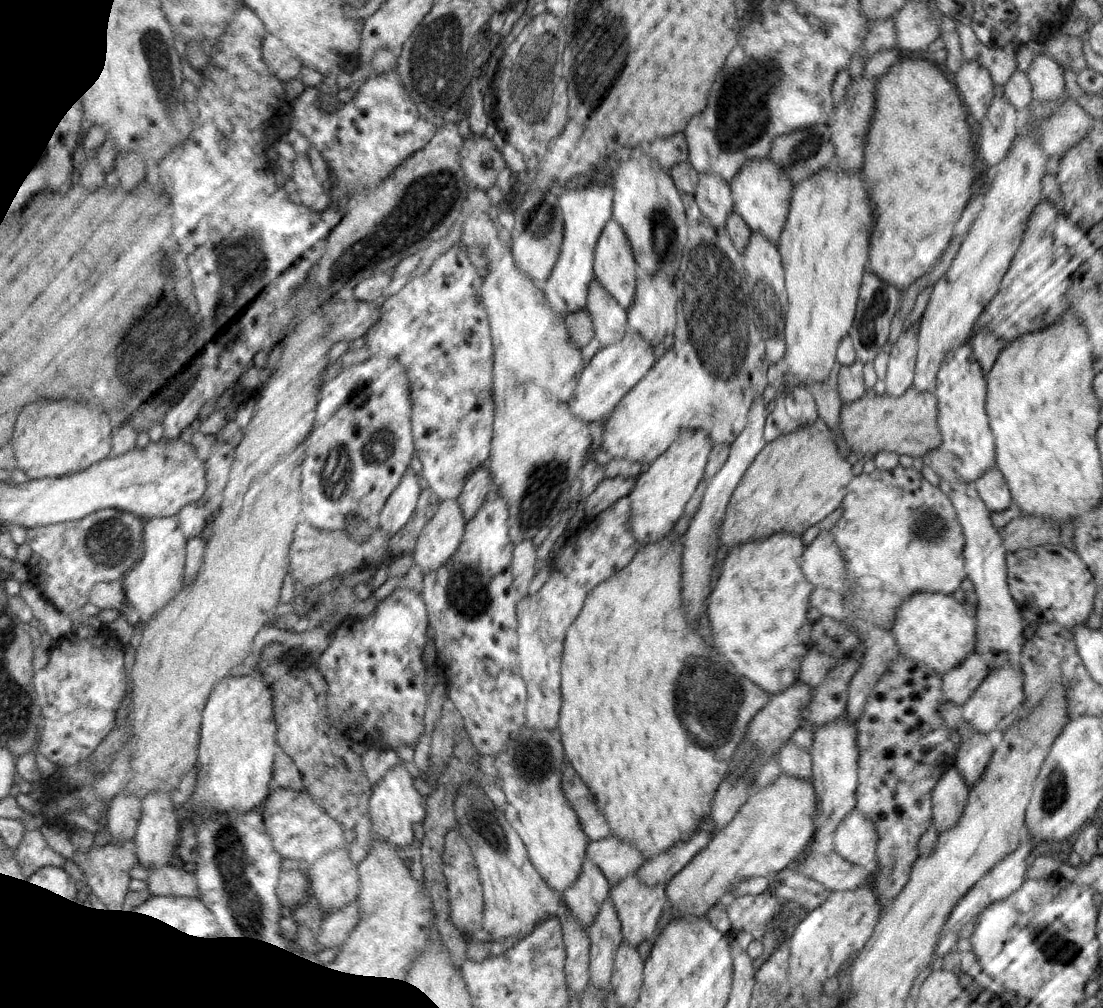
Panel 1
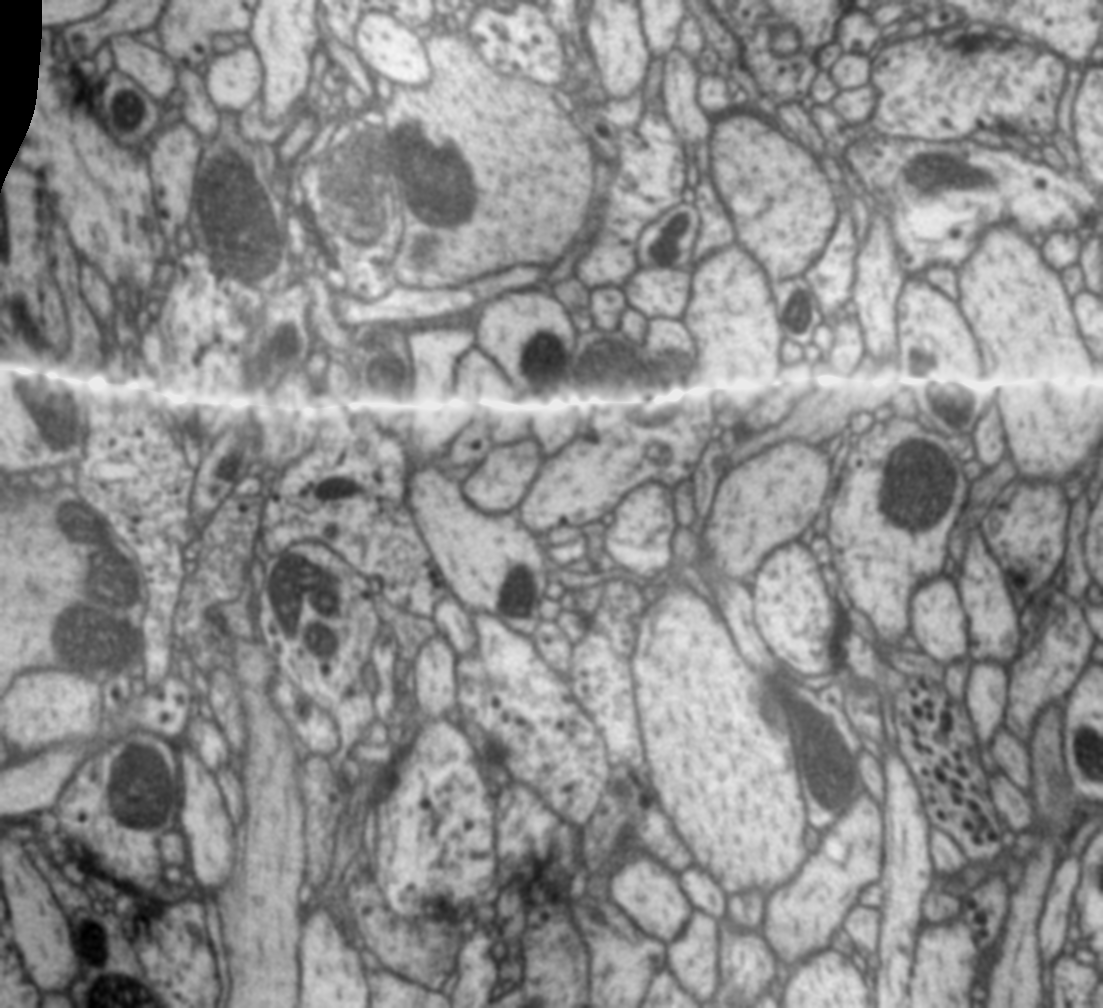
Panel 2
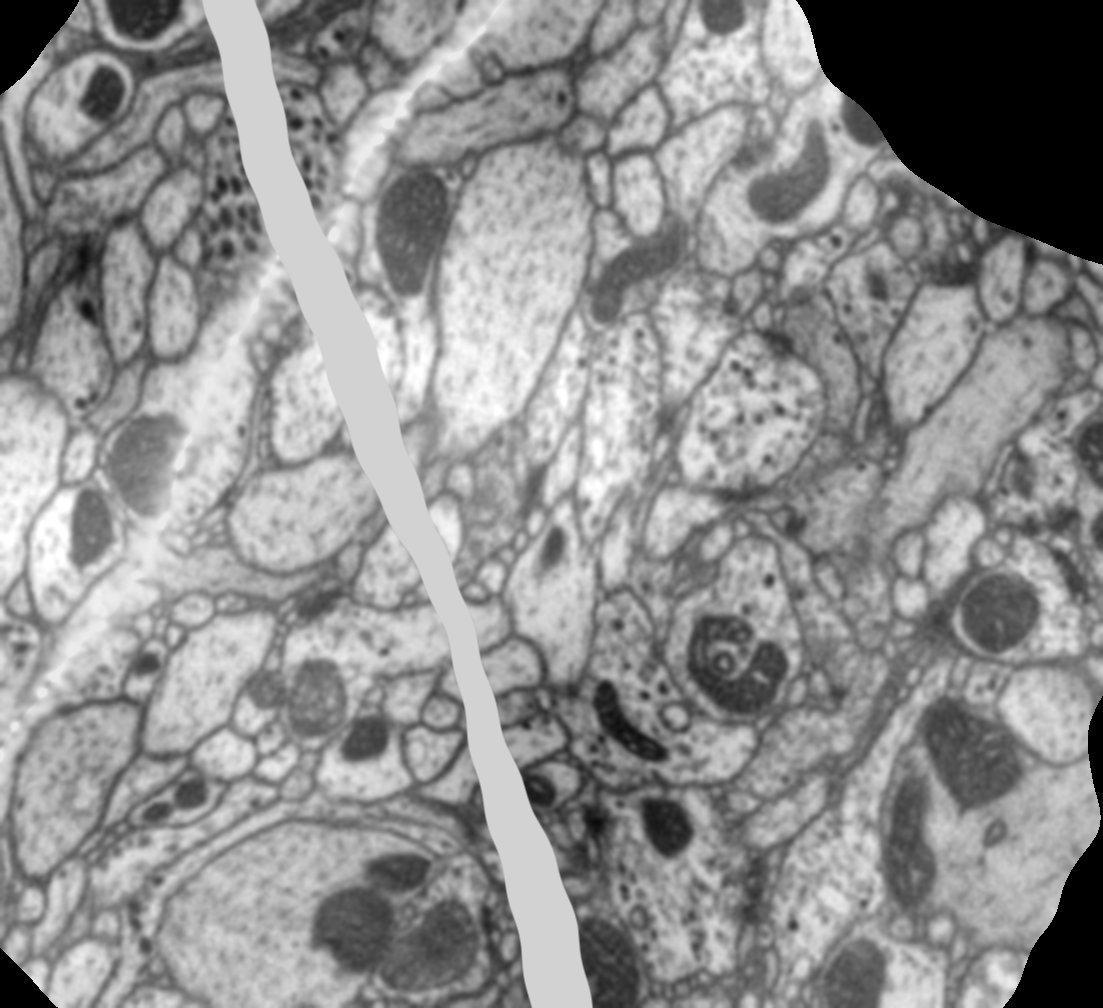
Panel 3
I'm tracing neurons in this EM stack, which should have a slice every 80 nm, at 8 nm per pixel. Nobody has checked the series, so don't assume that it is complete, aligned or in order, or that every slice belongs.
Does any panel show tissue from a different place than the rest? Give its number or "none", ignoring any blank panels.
none

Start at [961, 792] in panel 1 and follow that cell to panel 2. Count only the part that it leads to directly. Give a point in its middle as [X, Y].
[1014, 810]

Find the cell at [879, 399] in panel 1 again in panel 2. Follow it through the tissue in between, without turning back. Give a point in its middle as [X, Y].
[821, 417]

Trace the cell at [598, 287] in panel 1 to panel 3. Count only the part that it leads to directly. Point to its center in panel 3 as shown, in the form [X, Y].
[440, 713]

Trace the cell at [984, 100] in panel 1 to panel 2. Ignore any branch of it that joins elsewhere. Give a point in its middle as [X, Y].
[799, 123]

